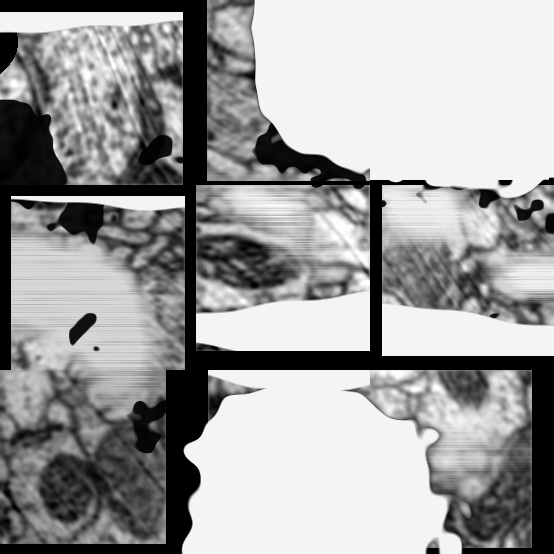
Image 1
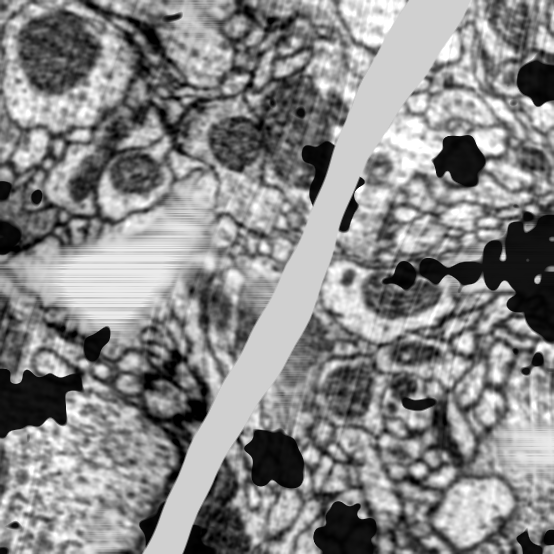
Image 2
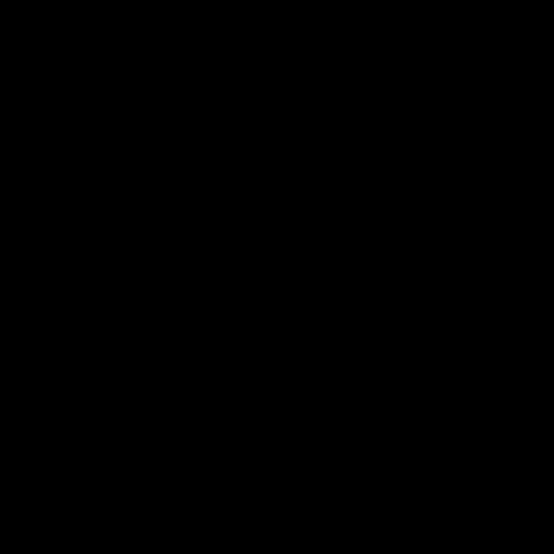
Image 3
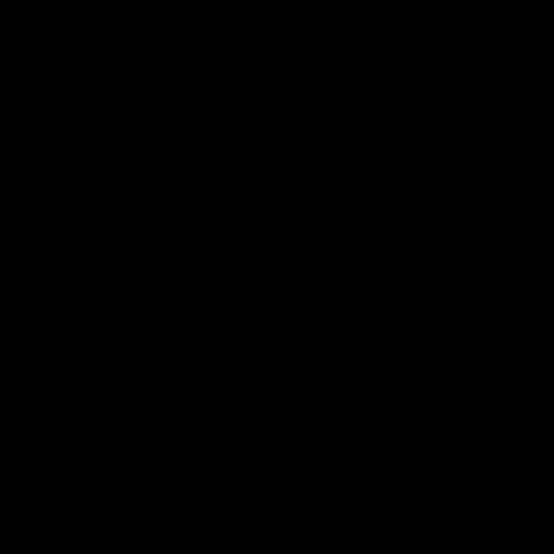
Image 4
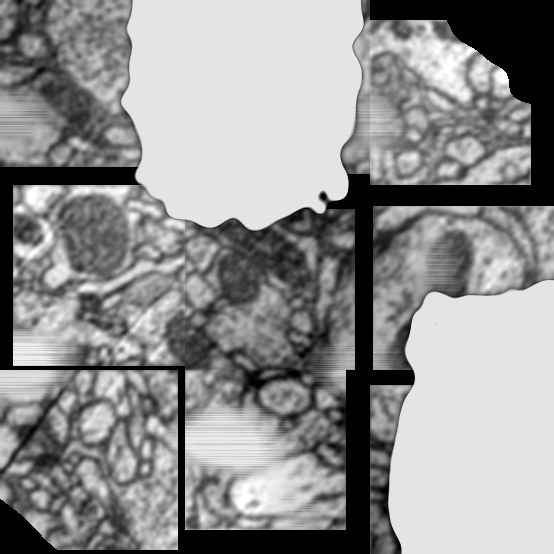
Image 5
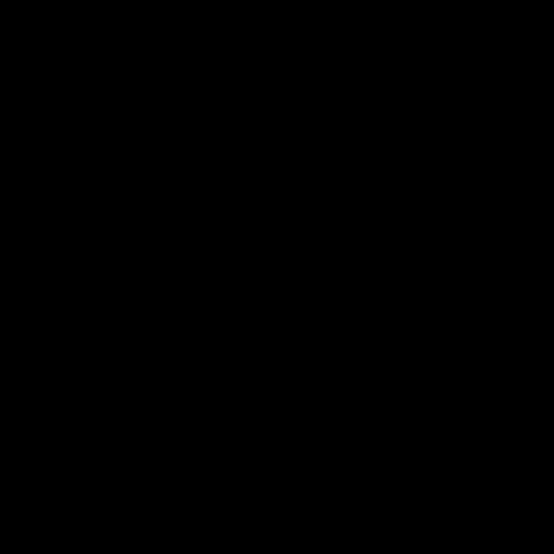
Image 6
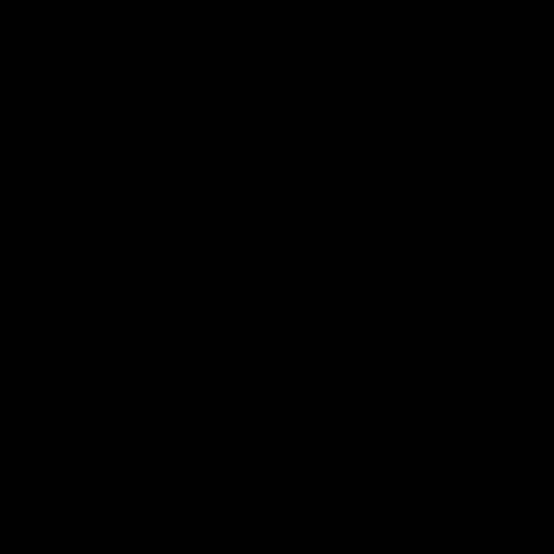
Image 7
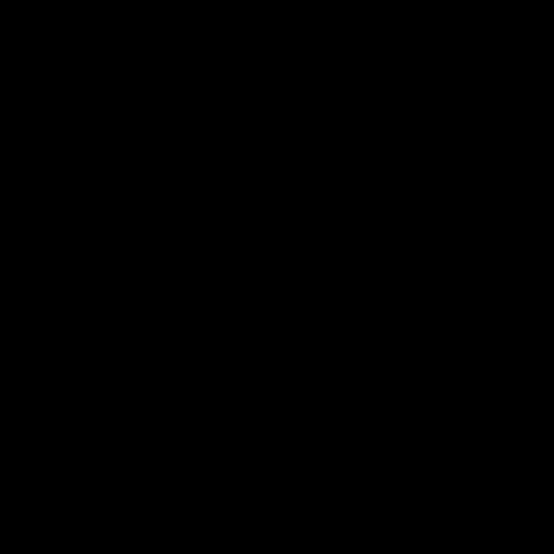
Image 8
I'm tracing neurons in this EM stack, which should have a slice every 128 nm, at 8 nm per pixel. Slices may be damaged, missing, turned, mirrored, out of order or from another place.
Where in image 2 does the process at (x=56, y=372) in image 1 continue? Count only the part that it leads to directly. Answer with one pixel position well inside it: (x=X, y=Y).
(x=243, y=52)

